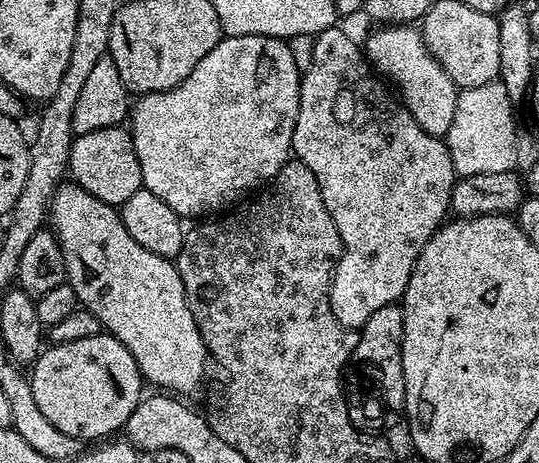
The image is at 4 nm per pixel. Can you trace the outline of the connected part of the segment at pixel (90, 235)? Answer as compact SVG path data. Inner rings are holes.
M62 184L57 187L47 222L63 252L67 284L75 292L78 303L98 318L104 333L119 340L119 344L131 352L141 370L142 379L148 385L150 382L153 388L160 388L173 396L195 393L205 378L207 351L203 336L199 336L195 316L191 316L183 280L176 265L155 252L147 252L147 248L143 248L143 244L136 242L131 232L127 232L118 207L108 206L103 200L91 196L91 192L82 186Z

